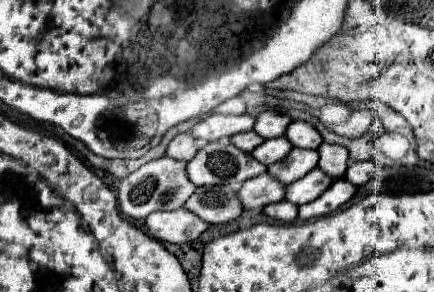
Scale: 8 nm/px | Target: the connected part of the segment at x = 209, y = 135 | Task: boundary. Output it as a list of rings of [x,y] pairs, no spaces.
[[[210,114],[204,120],[200,120],[192,128],[194,138],[204,138],[208,142],[220,140],[224,136],[234,136],[238,132],[252,130],[254,126],[254,116],[250,114],[240,114],[240,116],[224,116],[224,114]]]

